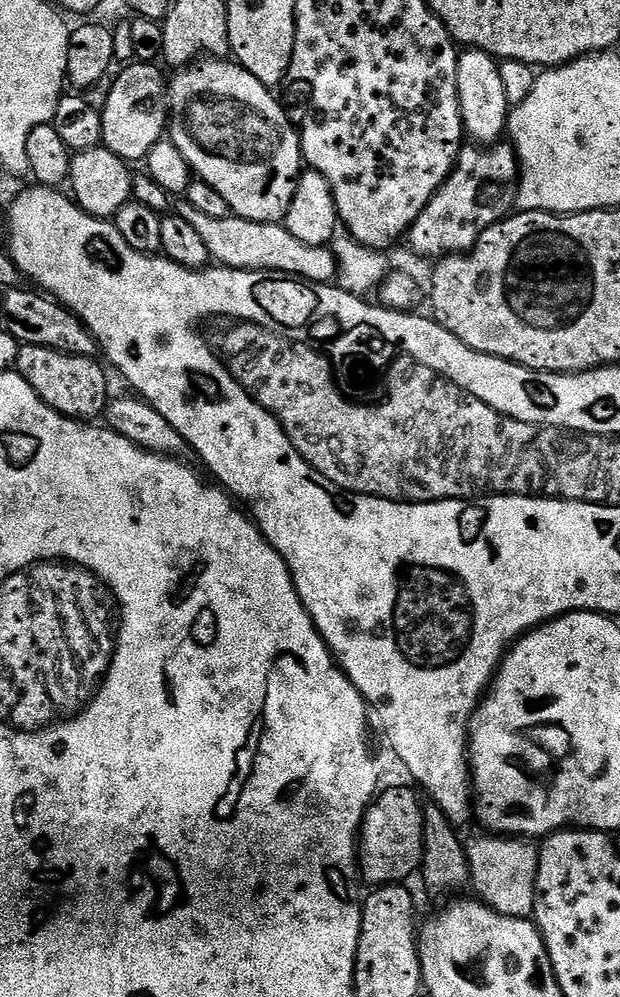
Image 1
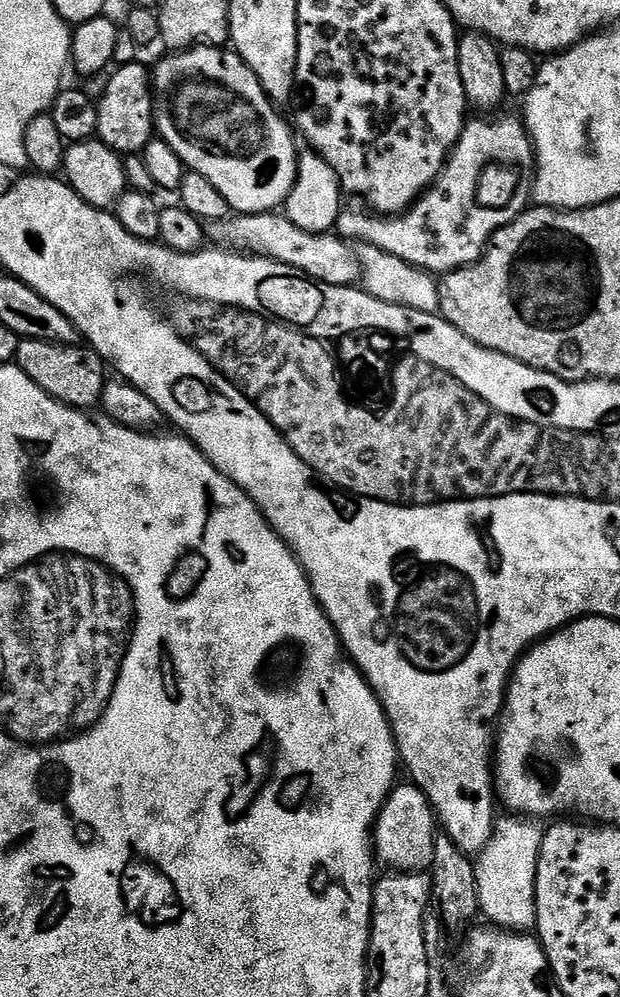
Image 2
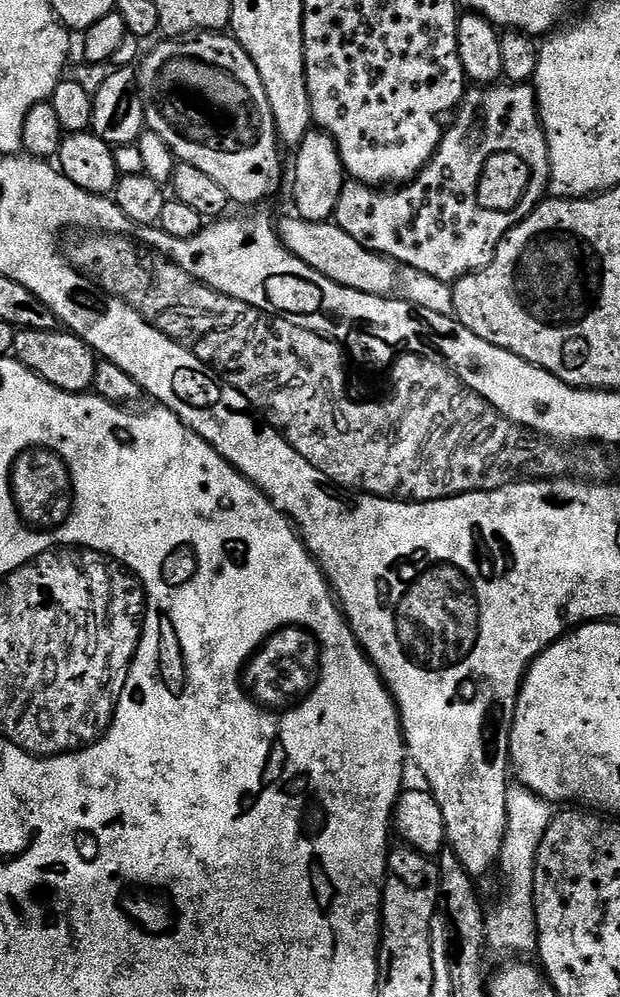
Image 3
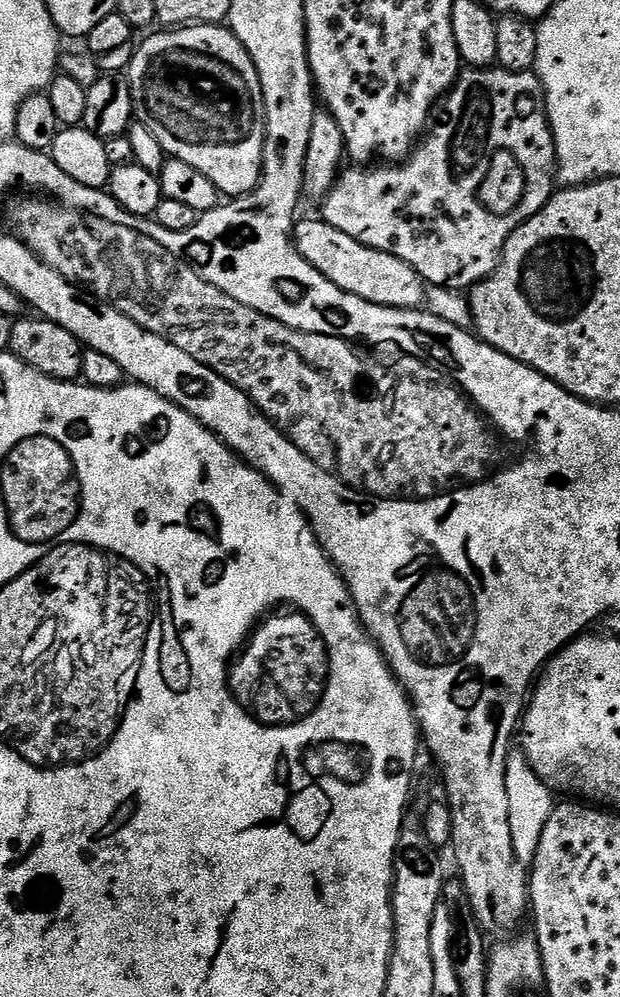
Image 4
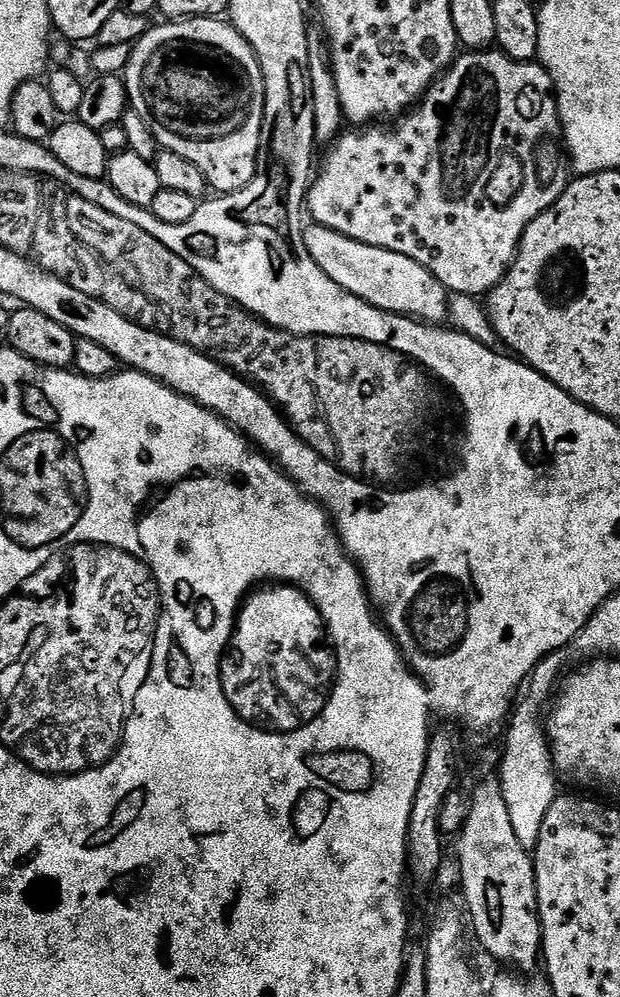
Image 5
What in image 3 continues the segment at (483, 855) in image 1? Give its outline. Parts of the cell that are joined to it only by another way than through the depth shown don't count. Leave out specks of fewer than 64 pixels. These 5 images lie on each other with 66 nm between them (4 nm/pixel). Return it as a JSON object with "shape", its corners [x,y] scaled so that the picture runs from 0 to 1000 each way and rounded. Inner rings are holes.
{"shape":[[[826,788],[816,800],[816,832],[803,864],[803,875],[813,878],[816,893],[800,911],[782,922],[782,940],[789,952],[819,957],[855,957],[869,954],[865,937],[869,916],[865,913],[865,858],[874,849],[874,841],[894,817],[892,807],[865,798],[852,790]]]}

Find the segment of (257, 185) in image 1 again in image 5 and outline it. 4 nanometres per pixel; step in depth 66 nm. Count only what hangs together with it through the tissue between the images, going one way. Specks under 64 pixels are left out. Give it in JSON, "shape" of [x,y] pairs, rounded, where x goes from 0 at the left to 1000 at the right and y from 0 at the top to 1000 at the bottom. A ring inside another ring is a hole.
{"shape":[[[318,16],[308,20],[279,20],[258,23],[265,24],[255,25],[253,28],[252,25],[240,27],[239,33],[213,45],[213,57],[208,59],[206,67],[197,73],[200,85],[206,87],[206,103],[211,111],[221,112],[229,118],[229,122],[235,122],[235,126],[242,126],[252,143],[260,149],[281,154],[294,154],[294,158],[313,162],[313,166],[319,166],[319,171],[326,171],[337,186],[344,190],[350,189],[347,191],[350,194],[366,195],[390,191],[413,177],[413,159],[419,153],[419,131],[426,117],[426,79],[410,50],[400,45],[397,38],[390,38],[385,30],[376,28],[373,23],[361,18]]]}

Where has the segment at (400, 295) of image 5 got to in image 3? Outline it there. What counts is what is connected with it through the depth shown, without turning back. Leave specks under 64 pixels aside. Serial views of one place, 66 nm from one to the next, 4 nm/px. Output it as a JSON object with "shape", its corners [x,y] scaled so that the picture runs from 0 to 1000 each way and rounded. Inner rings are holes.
{"shape":[[[466,215],[458,222],[450,222],[452,242],[463,247],[494,267],[513,271],[540,285],[555,289],[569,289],[590,295],[626,297],[642,277],[642,269],[624,257],[611,257],[608,253],[590,251],[558,231],[552,231],[540,223],[494,223],[476,215]]]}

